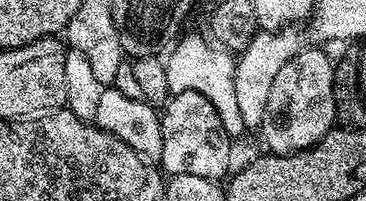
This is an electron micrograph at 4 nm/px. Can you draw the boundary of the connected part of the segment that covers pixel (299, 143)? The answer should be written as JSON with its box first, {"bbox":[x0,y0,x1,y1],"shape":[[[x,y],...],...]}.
{"bbox":[258,47,336,153],"shape":[[[305,47],[278,71],[270,83],[270,99],[266,99],[266,115],[258,130],[273,153],[297,153],[309,149],[333,129],[336,121],[334,97],[334,61],[320,47]]]}

